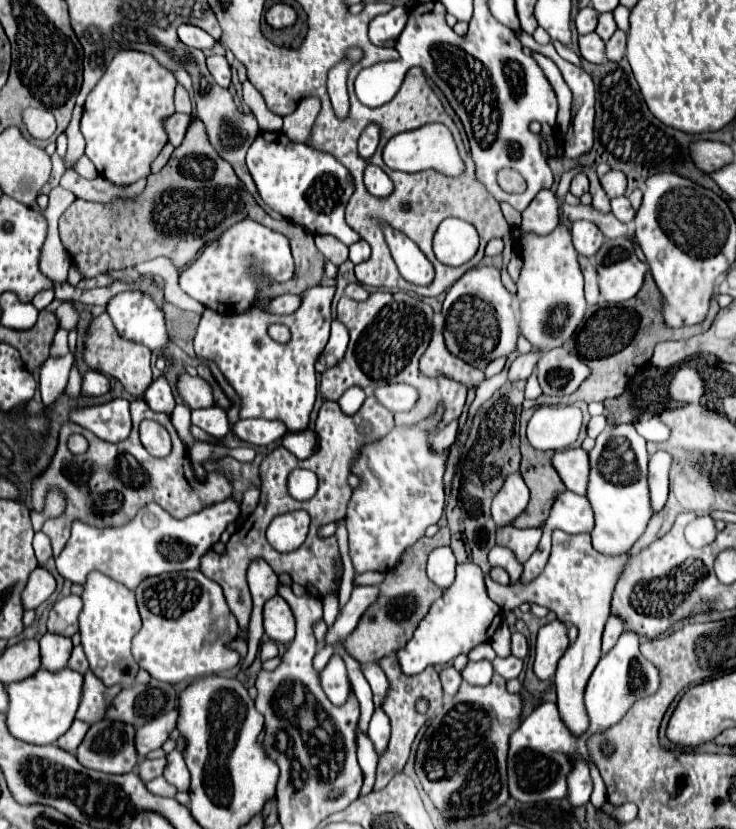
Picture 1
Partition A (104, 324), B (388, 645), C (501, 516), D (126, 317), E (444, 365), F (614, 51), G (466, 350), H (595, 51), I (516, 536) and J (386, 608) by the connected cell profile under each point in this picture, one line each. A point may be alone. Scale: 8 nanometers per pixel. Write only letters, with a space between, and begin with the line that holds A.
A
B J
C
D
E
F
G
H
I

